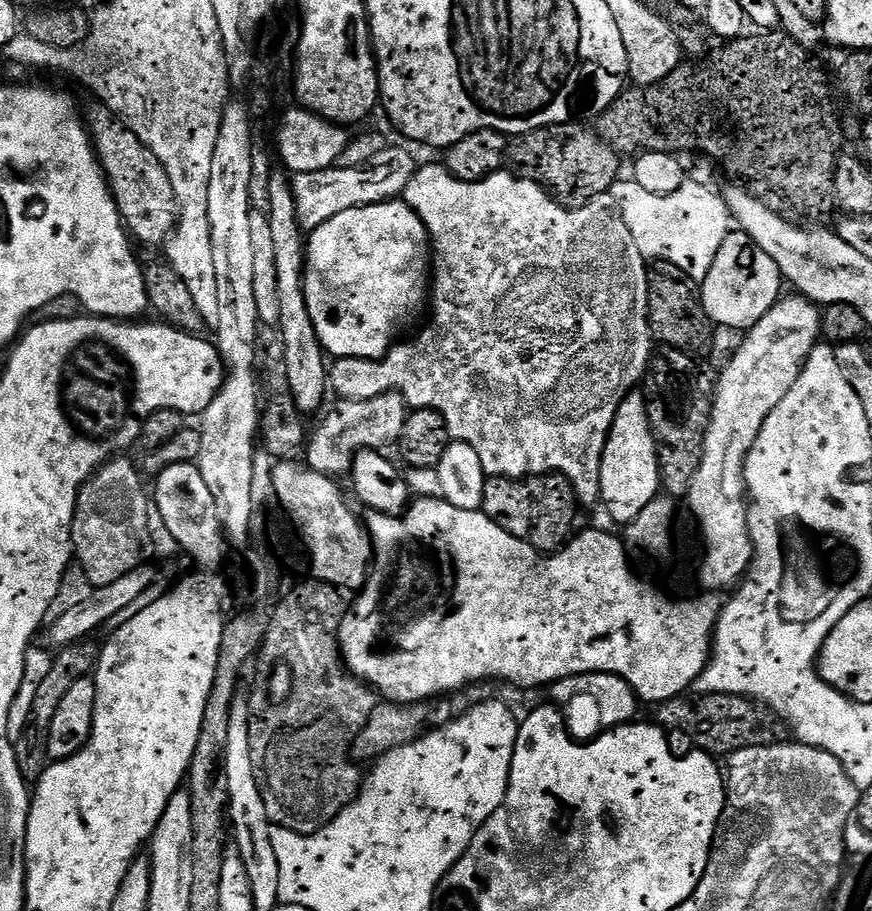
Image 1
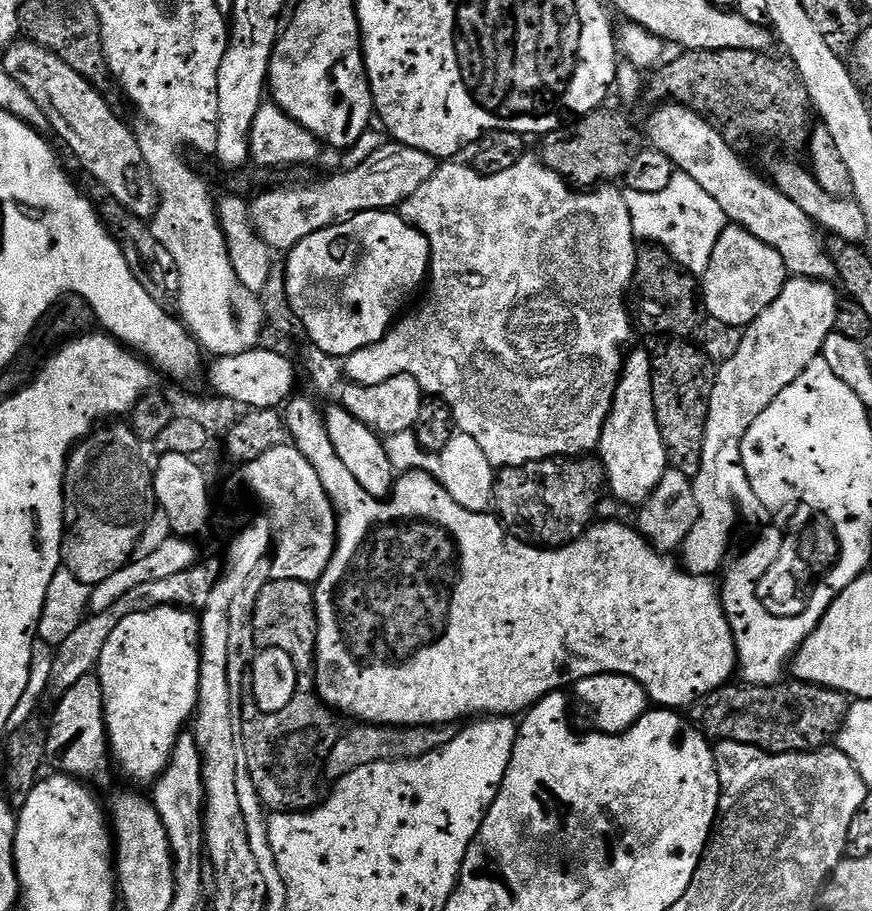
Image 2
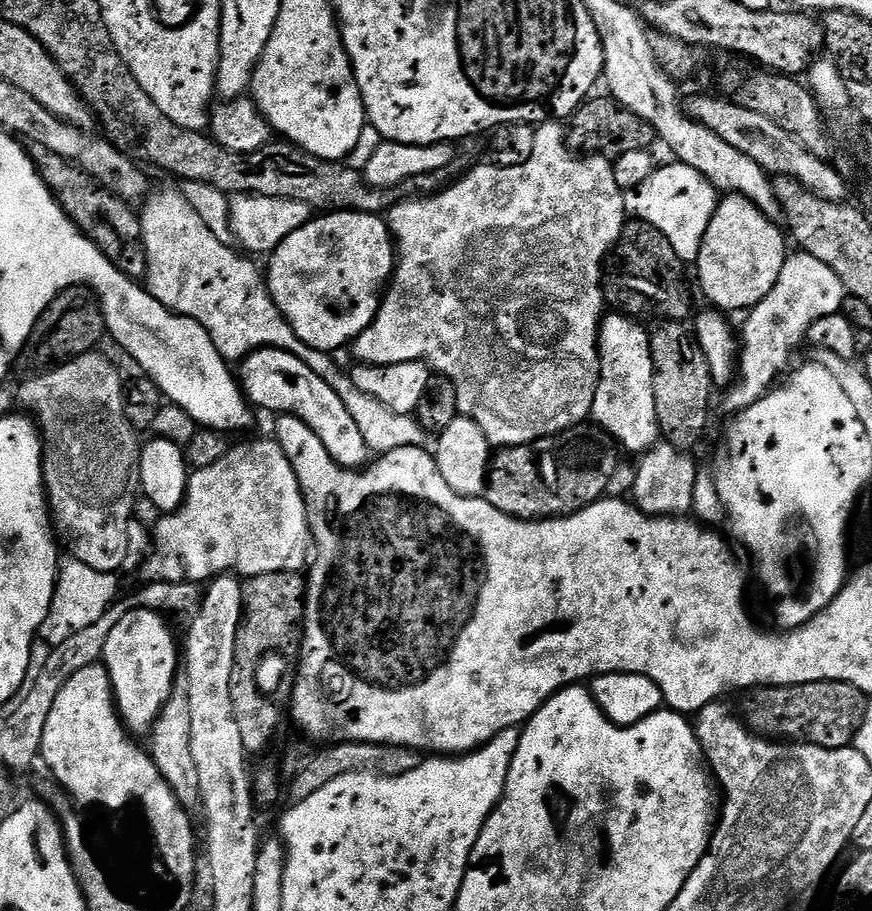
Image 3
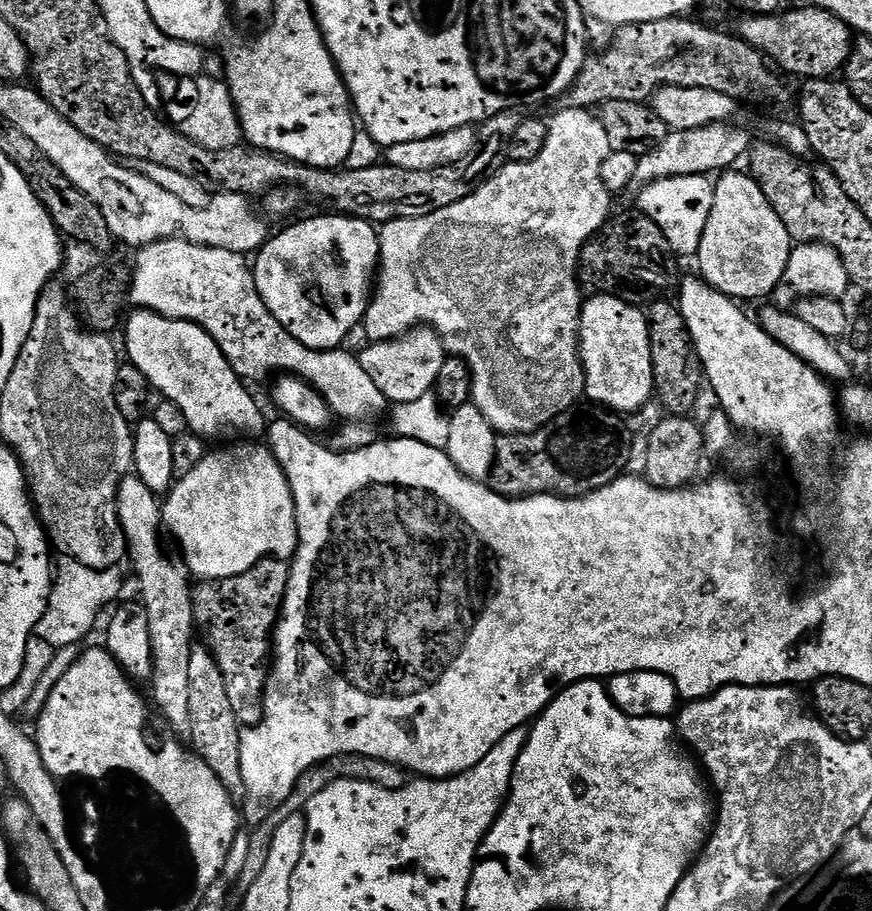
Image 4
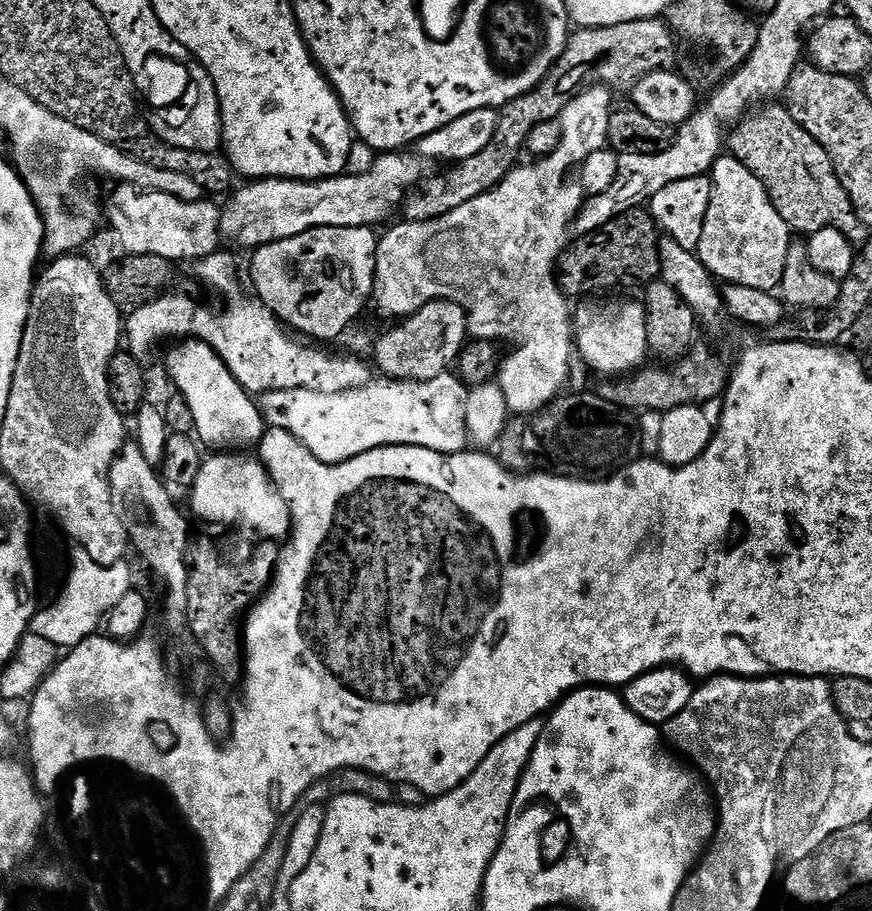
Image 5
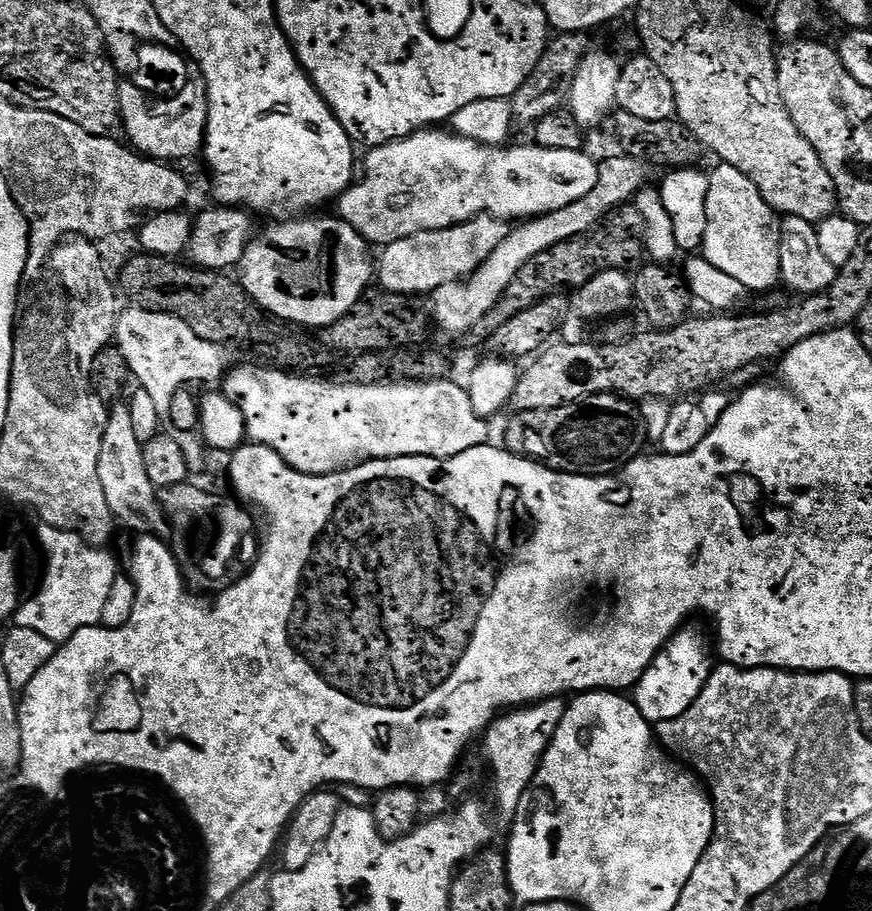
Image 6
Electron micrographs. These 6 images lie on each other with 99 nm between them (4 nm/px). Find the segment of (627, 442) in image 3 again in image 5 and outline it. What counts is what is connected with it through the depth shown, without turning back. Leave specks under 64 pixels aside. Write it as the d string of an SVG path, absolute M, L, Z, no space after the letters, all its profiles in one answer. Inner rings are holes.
M583 301L573 311L573 343L587 366L604 378L620 378L643 367L650 349L643 303Z

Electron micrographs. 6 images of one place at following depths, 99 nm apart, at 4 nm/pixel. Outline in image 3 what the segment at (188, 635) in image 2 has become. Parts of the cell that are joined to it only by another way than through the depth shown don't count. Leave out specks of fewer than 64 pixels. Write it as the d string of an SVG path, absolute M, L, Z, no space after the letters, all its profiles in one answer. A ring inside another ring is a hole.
M134 609L125 614L106 638L102 663L108 669L112 691L116 693L116 711L124 721L124 727L133 733L147 733L152 728L166 702L172 697L172 686L178 679L178 640L172 637L163 618L163 615L151 612L150 609Z

